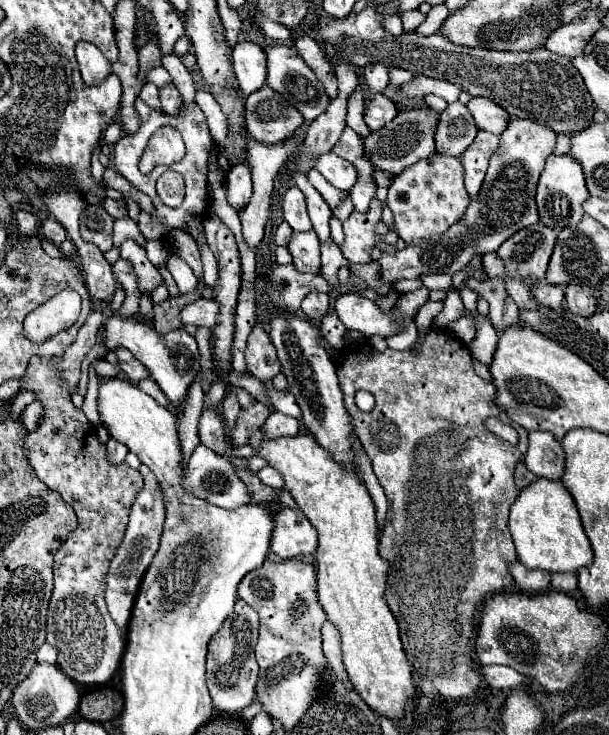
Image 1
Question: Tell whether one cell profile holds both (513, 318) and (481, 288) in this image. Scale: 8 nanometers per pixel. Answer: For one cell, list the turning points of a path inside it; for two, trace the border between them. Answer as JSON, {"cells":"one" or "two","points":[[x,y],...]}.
{"cells":"one","points":[[499,322],[498,308]]}

